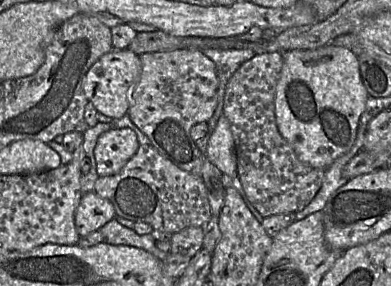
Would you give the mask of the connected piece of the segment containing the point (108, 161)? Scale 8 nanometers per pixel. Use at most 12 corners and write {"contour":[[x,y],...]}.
{"contour":[[112,128],[94,149],[99,176],[121,171],[140,143],[130,128]]}

